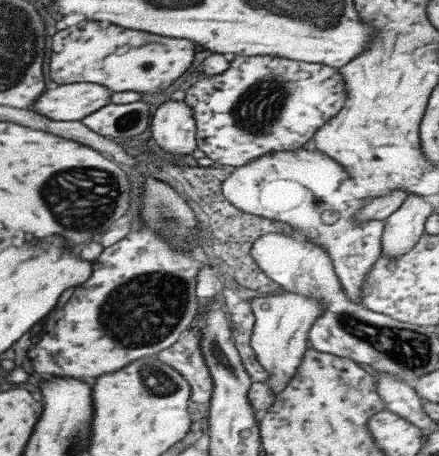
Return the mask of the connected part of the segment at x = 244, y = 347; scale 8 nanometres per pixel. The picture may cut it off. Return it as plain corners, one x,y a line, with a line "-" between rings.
241,300
233,310
231,310
231,320
235,324
235,350
239,352
241,364
249,378
257,382
269,380
269,372
259,364
255,352
251,350
251,336
253,336
253,326
255,326
255,314
251,312
251,300

